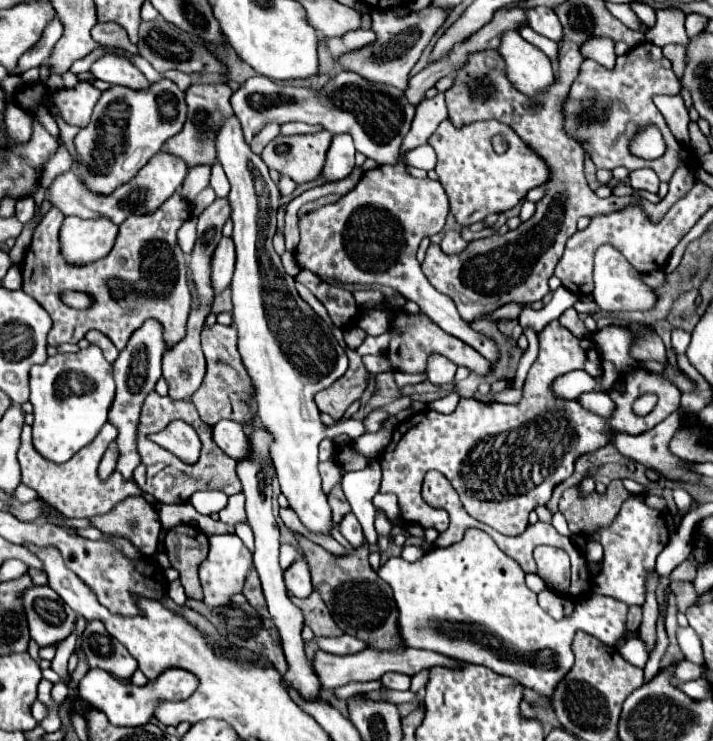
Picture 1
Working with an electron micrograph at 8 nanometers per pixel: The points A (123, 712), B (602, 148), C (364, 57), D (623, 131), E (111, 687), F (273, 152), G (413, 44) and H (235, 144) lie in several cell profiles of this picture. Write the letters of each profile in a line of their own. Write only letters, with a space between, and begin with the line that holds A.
A E
B D
C G
F
H

